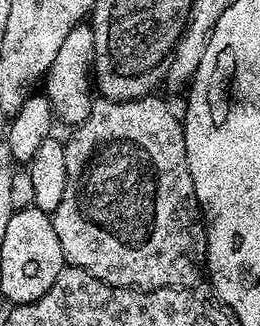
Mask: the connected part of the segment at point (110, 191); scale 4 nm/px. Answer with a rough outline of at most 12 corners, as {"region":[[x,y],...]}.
{"region":[[92,103],[50,213],[114,288],[190,288],[207,229],[180,117]]}

